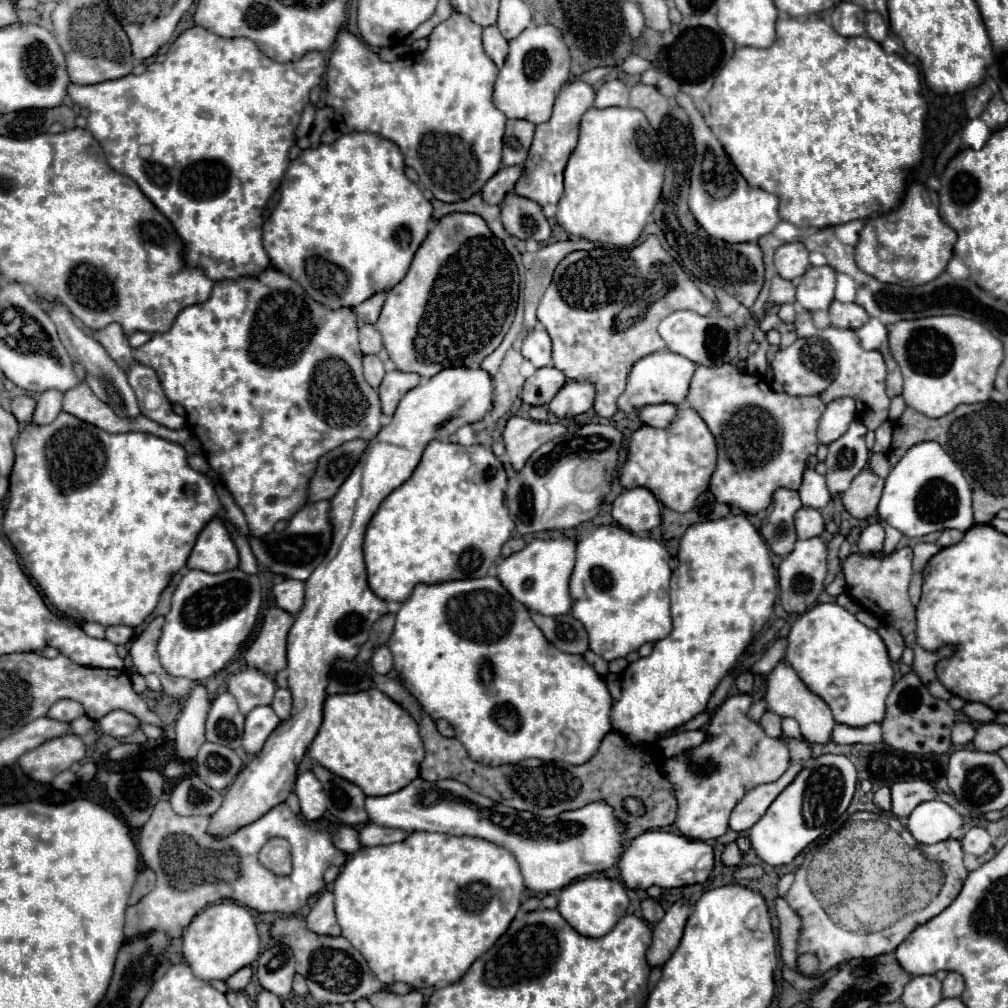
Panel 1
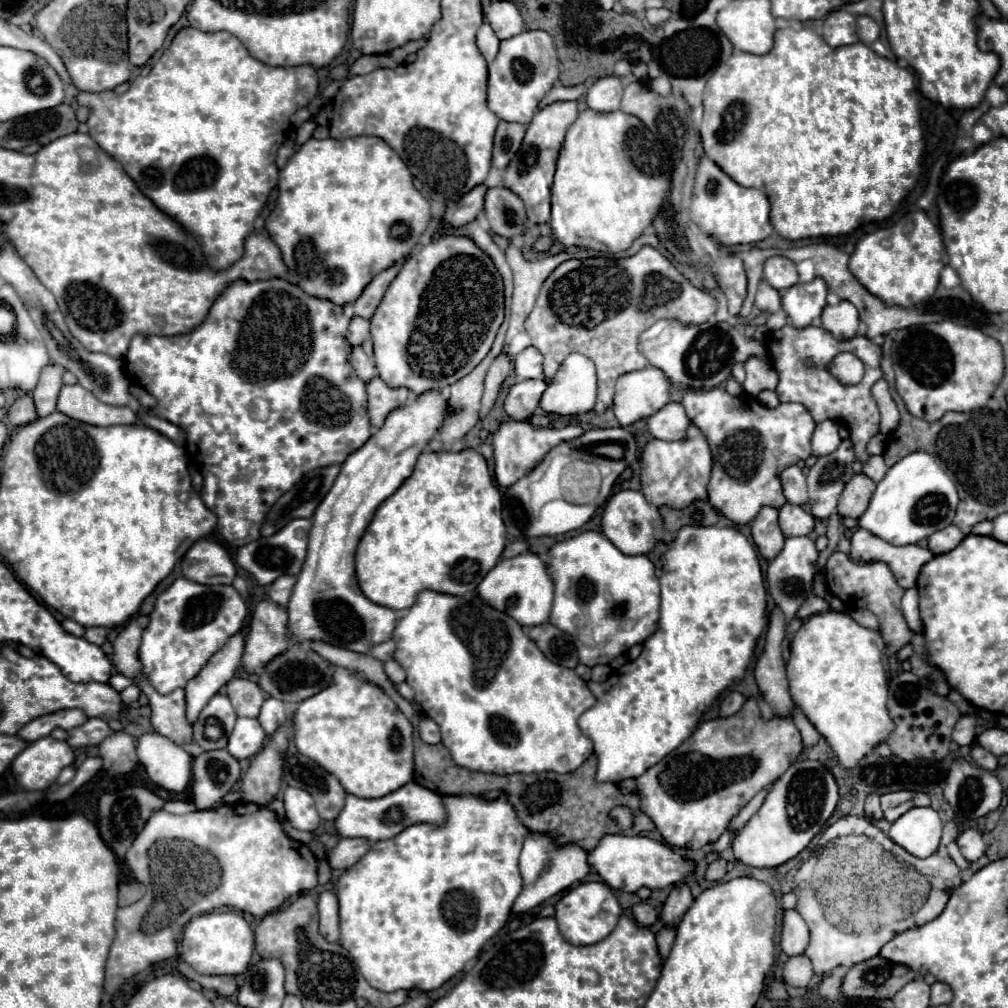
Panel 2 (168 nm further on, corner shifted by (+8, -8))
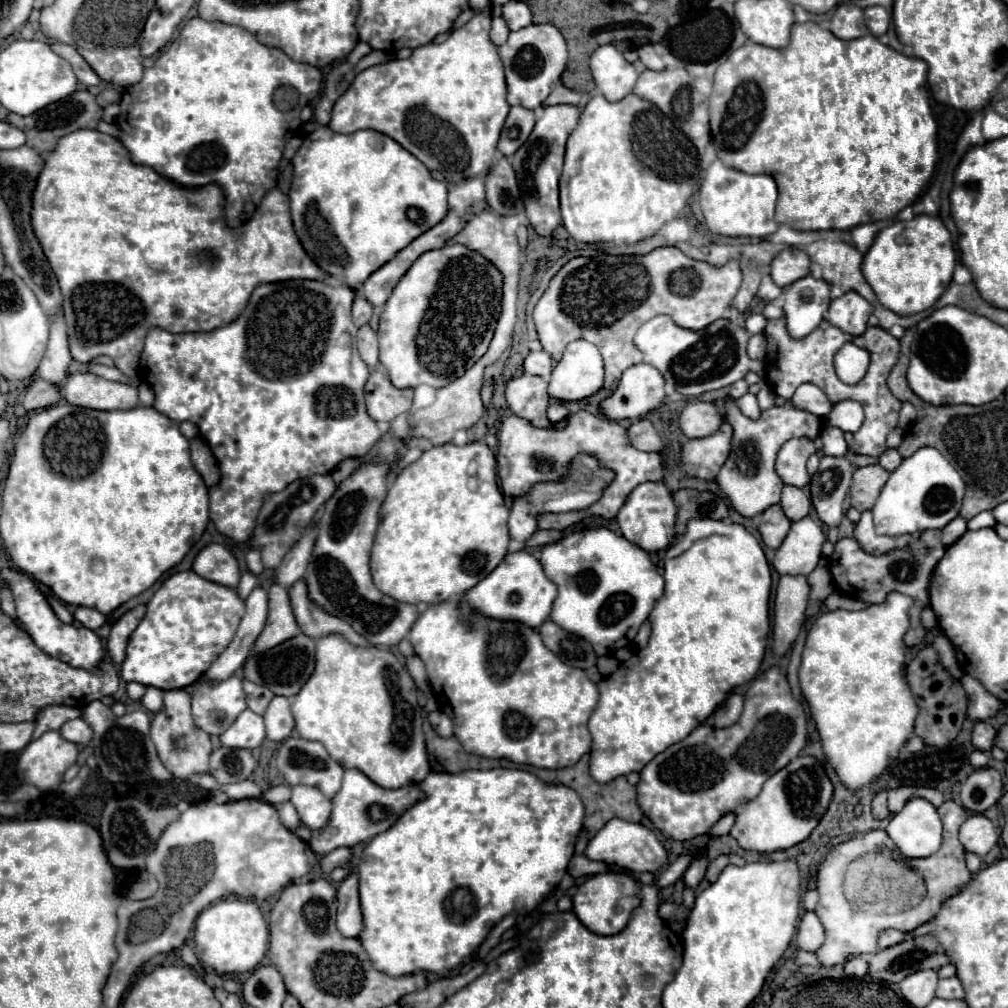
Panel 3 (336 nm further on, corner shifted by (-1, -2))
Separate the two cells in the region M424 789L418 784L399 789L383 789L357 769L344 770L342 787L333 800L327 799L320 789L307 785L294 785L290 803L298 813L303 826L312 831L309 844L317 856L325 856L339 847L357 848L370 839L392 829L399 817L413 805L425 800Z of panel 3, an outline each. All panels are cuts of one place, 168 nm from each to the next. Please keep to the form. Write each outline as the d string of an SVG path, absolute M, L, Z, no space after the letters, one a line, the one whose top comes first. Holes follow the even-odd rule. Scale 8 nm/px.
M354 768L346 769L344 770L341 790L332 800L329 823L318 833L313 833L308 842L312 851L319 857L328 855L339 847L355 849L357 843L362 846L379 833L392 829L403 813L408 812L409 808L413 808L413 805L425 799L424 789L421 789L418 784L406 785L406 787L394 790L383 789L361 771Z
M294 785L290 803L303 826L308 827L312 833L318 833L330 821L332 800L327 799L317 787Z

